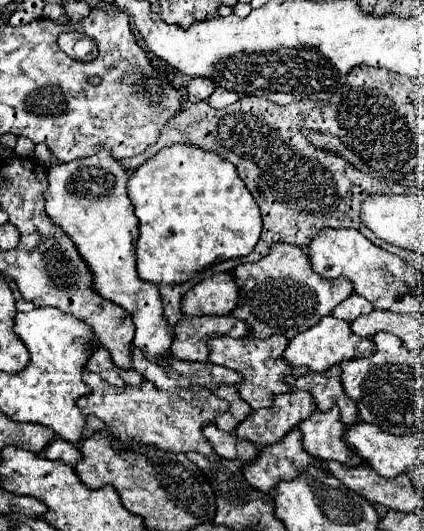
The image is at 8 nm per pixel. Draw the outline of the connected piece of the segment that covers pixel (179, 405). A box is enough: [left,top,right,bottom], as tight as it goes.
[76,371,228,455]

